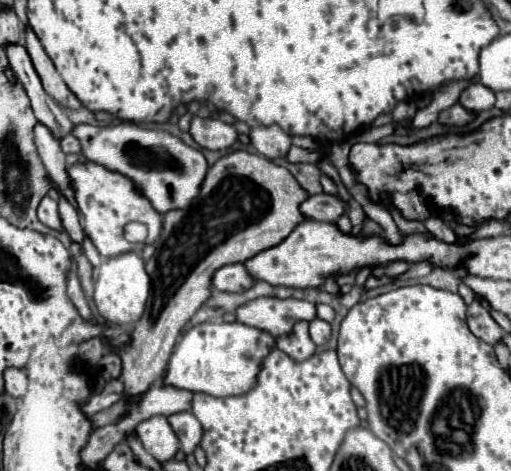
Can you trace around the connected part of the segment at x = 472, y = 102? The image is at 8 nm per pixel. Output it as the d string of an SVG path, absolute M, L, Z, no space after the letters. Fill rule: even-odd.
M471 84L471 86L467 86L463 92L461 92L461 96L459 96L459 100L457 100L465 110L469 110L469 112L477 112L477 110L489 110L489 108L493 108L493 104L495 104L495 94L487 88L487 86L483 86L483 84Z

